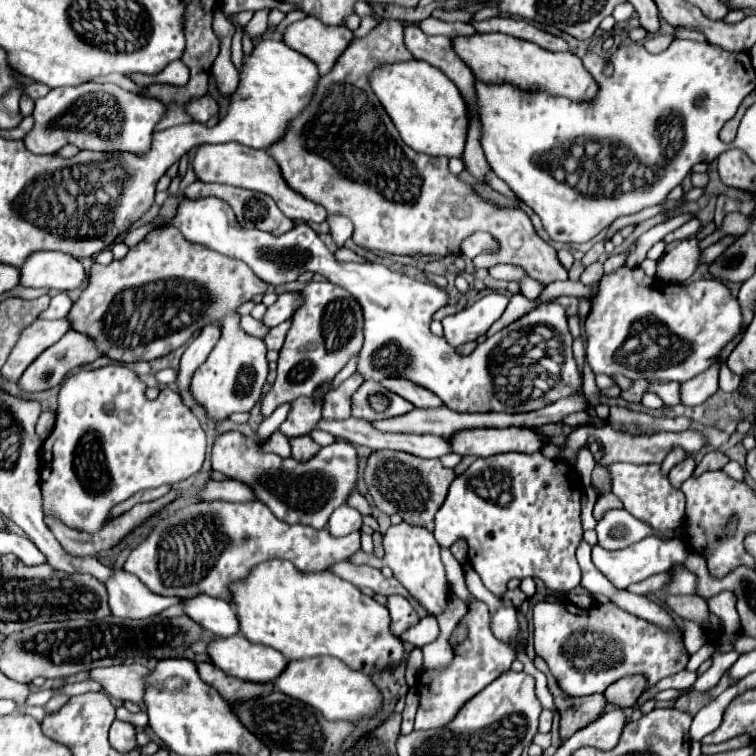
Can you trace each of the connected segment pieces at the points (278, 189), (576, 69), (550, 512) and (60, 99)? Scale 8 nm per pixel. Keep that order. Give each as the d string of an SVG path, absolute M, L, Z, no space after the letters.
M222 143L222 145L200 145L198 151L194 153L192 159L192 169L196 177L204 183L226 183L232 187L242 187L250 191L260 191L270 195L278 209L290 217L292 221L304 221L308 225L316 225L318 221L324 219L324 209L304 197L300 197L296 191L292 191L286 181L282 179L278 165L266 151L256 151L256 149L246 149L246 145L238 143Z
M474 33L468 37L452 37L454 51L486 83L514 83L520 89L540 89L562 95L572 101L588 101L596 95L598 85L584 69L580 57L570 51L552 53L530 41L522 41L504 33Z
M500 453L476 459L462 475L458 475L448 497L436 513L434 537L440 547L452 547L458 539L468 543L468 561L480 575L484 587L496 597L504 595L504 587L512 577L540 577L550 591L568 593L580 585L582 573L576 561L576 547L582 539L580 499L582 489L570 481L568 461L548 459L542 453Z
M86 83L78 87L56 87L46 97L34 103L34 127L22 139L26 149L34 155L56 153L62 145L76 145L80 149L96 151L132 151L146 153L154 125L164 115L164 105L150 97L124 91L112 83Z

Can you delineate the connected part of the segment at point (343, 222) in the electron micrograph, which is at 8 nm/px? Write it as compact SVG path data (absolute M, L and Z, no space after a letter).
M328 217L328 223L330 223L330 231L332 231L332 239L334 239L334 243L338 245L338 247L342 247L344 245L344 241L346 239L350 239L352 237L352 223L346 219L346 217Z

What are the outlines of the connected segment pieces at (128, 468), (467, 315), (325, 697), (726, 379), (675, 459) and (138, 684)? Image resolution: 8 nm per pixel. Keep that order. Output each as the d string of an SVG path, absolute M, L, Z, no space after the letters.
M106 365L106 367L94 369L94 371L78 371L76 375L68 377L62 383L62 389L60 389L60 395L58 395L58 417L56 417L56 425L54 425L54 431L50 433L50 437L44 441L42 453L40 453L40 459L42 459L42 499L44 499L44 511L54 513L56 519L60 519L62 523L66 523L66 525L70 525L74 529L96 533L108 521L110 509L114 505L122 503L124 499L128 499L130 495L134 495L136 491L158 487L158 483L160 485L172 485L172 483L188 479L190 475L194 475L194 473L200 471L200 467L204 463L204 455L206 455L206 435L204 435L198 419L182 403L180 395L174 389L162 389L160 395L158 395L158 399L148 401L144 397L144 387L146 385L126 365Z
M500 293L484 295L482 299L474 301L470 307L464 307L456 315L448 315L442 319L444 327L444 339L458 347L466 341L476 341L482 337L494 321L500 319L508 305L508 297Z
M306 657L302 661L288 661L286 669L278 675L274 685L282 693L318 709L330 721L342 719L354 723L362 717L374 715L382 705L382 695L370 677L350 669L336 657Z
M720 365L719 373L719 389L730 393L740 385L740 377L736 377L734 373L730 373L728 365Z
M678 446L673 447L661 464L662 473L667 475L674 465L677 465L686 458L686 455L682 448Z
M138 663L128 665L114 665L114 667L102 667L92 669L90 679L98 681L102 689L120 701L134 701L144 711L144 677L148 675L148 667Z

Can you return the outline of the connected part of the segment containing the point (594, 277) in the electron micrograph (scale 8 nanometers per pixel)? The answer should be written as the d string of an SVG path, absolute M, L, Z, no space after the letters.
M596 261L596 263L592 263L590 267L586 267L586 269L584 269L584 273L582 273L582 277L580 277L580 281L582 281L584 285L594 287L592 295L586 295L586 299L588 299L590 303L594 301L594 297L596 297L596 293L598 293L598 281L602 279L602 275L604 275L602 263L600 263L600 261Z

